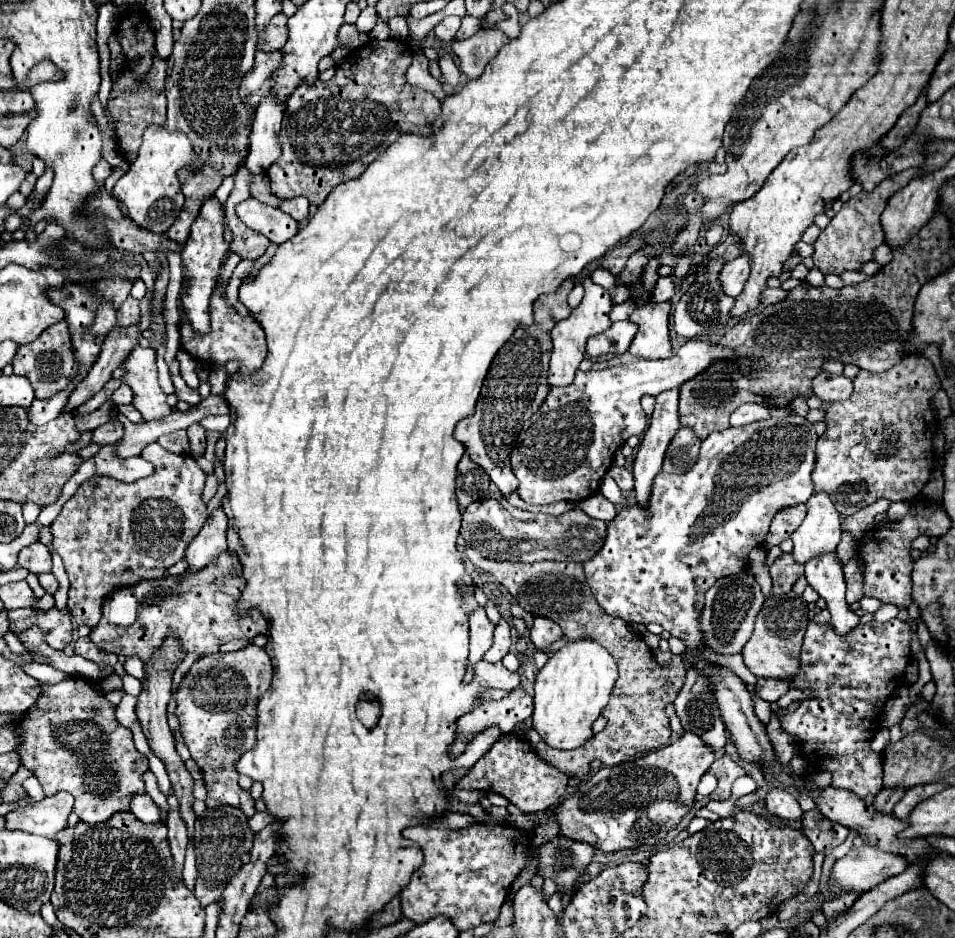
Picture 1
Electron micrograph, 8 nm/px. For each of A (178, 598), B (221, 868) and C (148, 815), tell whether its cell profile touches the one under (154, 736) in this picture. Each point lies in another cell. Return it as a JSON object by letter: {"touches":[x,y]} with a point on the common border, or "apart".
{"A":{"touches":[163,645]},"B":{"touches":[193,826]},"C":"apart"}

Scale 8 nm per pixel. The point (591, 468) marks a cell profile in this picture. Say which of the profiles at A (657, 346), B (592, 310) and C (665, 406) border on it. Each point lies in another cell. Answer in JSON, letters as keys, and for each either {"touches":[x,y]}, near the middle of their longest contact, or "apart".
{"A":{"touches":[656,358]},"B":{"touches":[567,384]},"C":{"touches":[667,390]}}

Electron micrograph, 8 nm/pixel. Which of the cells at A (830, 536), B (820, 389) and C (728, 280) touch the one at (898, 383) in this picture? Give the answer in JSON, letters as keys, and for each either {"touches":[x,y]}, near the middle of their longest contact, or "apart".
{"A":{"touches":[832,501]},"B":{"touches":[850,393]},"C":"apart"}

